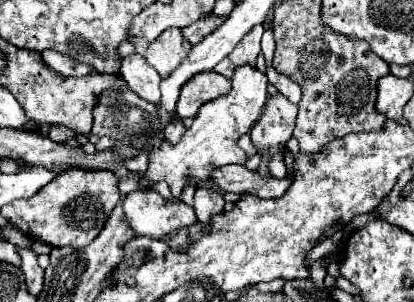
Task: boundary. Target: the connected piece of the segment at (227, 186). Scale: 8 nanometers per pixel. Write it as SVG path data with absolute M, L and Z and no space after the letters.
M244 165L218 167L216 171L210 173L210 181L220 191L230 191L230 193L238 193L238 195L250 193L250 195L256 195L262 199L284 195L284 191L290 187L290 181L286 181L286 179L264 181L256 171L248 171Z

